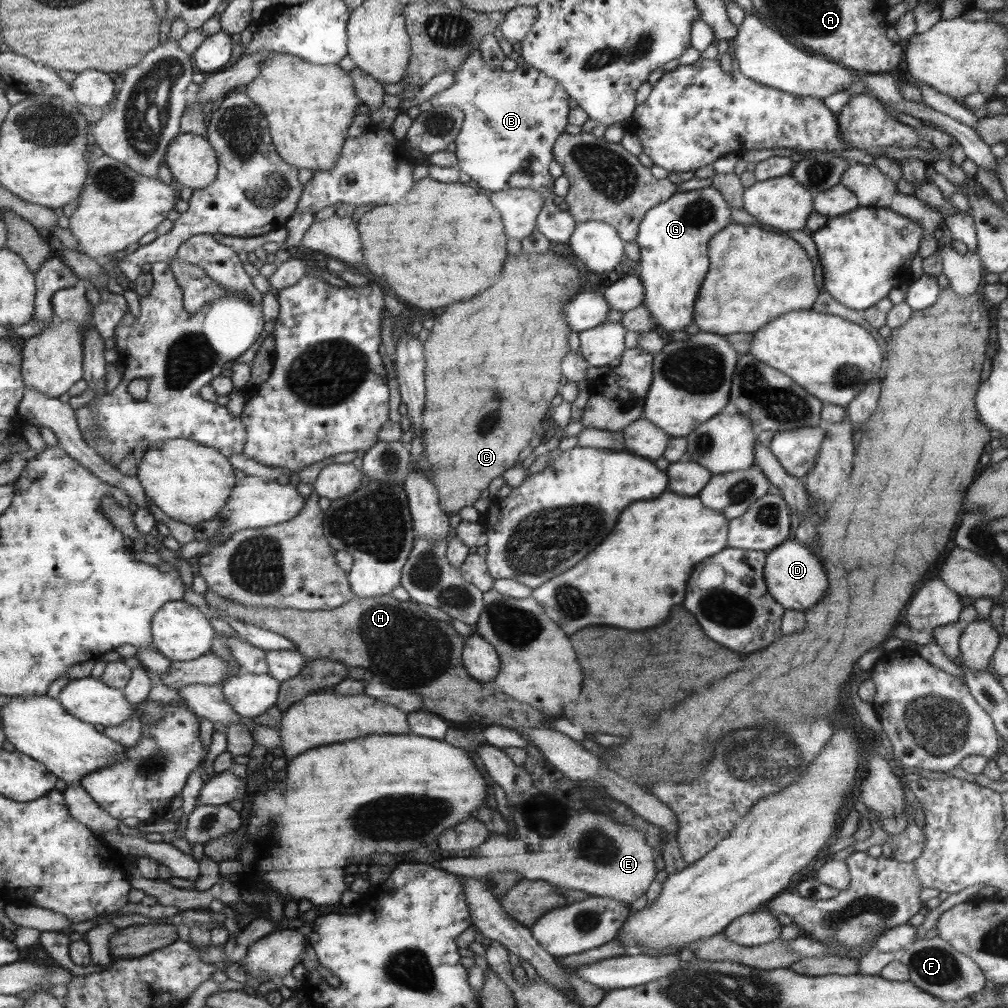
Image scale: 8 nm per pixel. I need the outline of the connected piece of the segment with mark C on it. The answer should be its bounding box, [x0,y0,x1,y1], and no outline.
[422,251,580,515]

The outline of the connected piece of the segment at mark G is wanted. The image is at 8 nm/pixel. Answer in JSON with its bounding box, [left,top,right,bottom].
[636,186,734,332]

